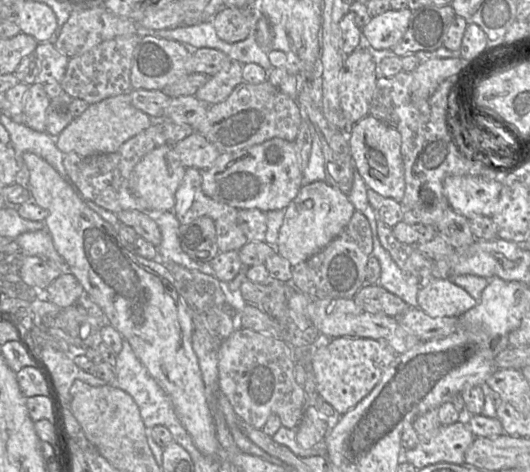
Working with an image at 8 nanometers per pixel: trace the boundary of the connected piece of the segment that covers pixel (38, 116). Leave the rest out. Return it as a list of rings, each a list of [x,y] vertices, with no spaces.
[[[35,82],[29,86],[24,98],[22,121],[31,129],[45,132],[47,110],[50,104],[43,84]]]

